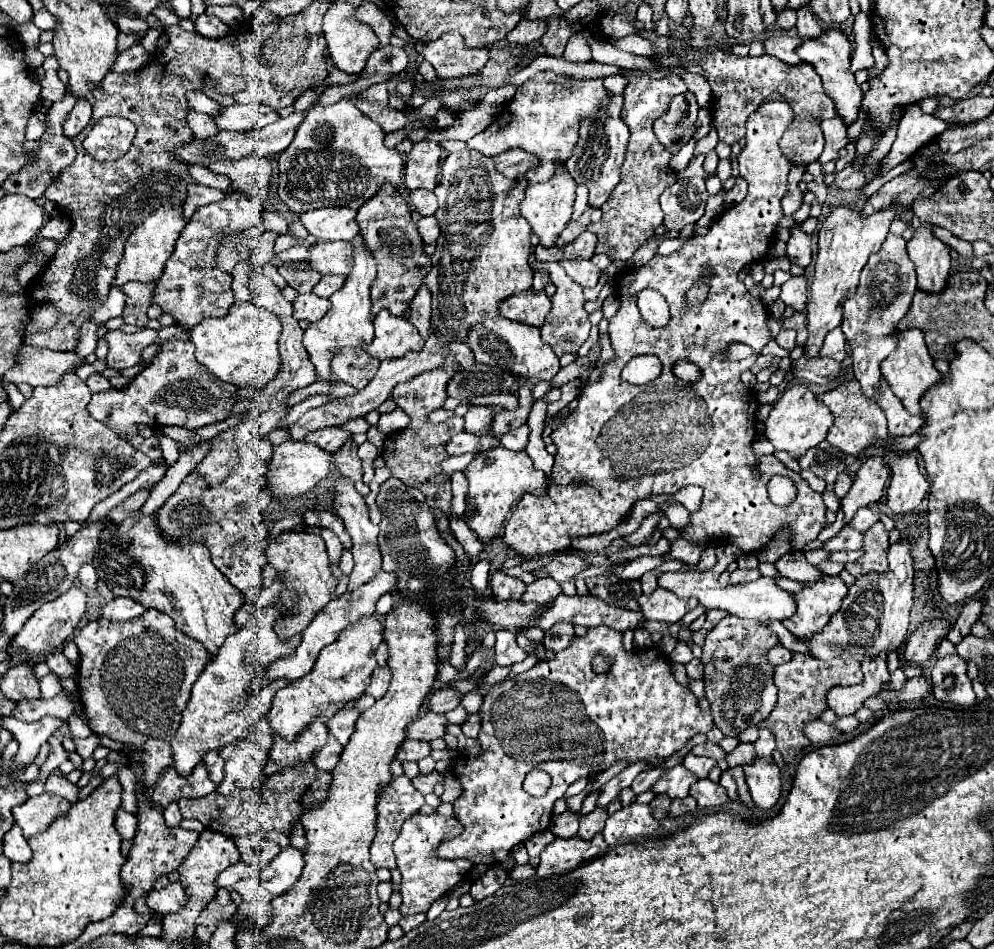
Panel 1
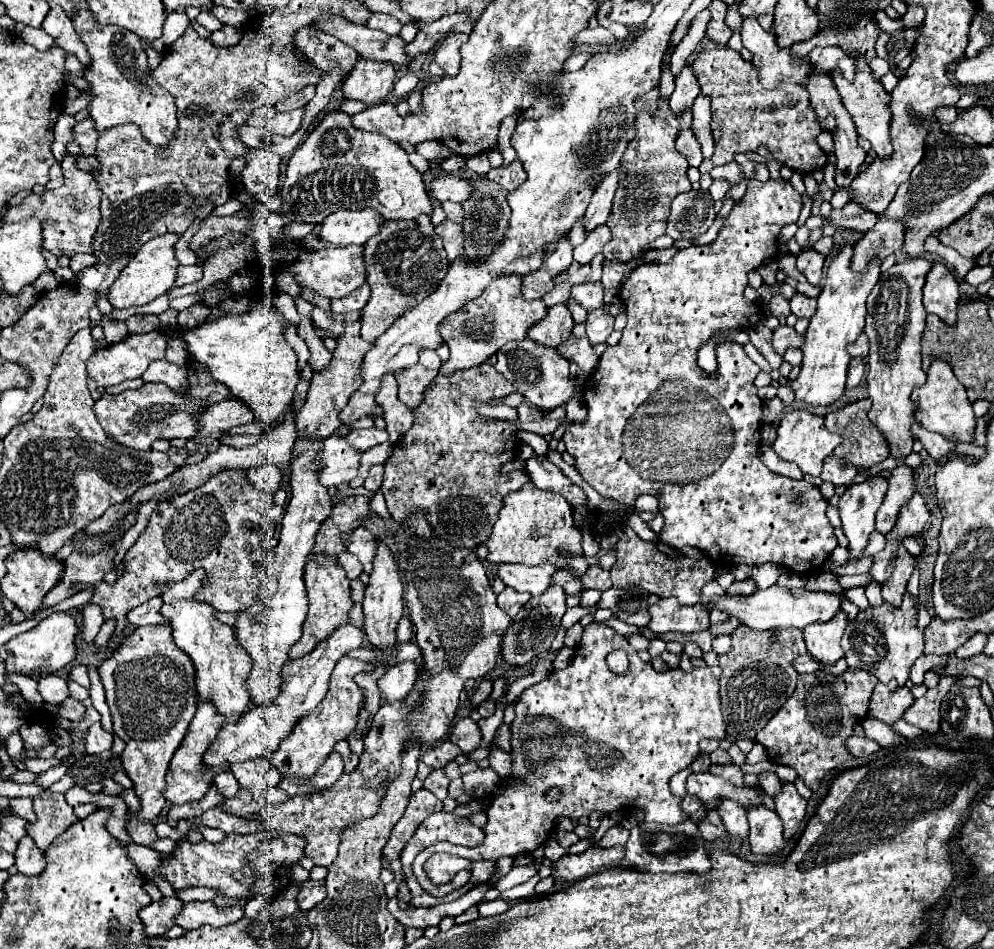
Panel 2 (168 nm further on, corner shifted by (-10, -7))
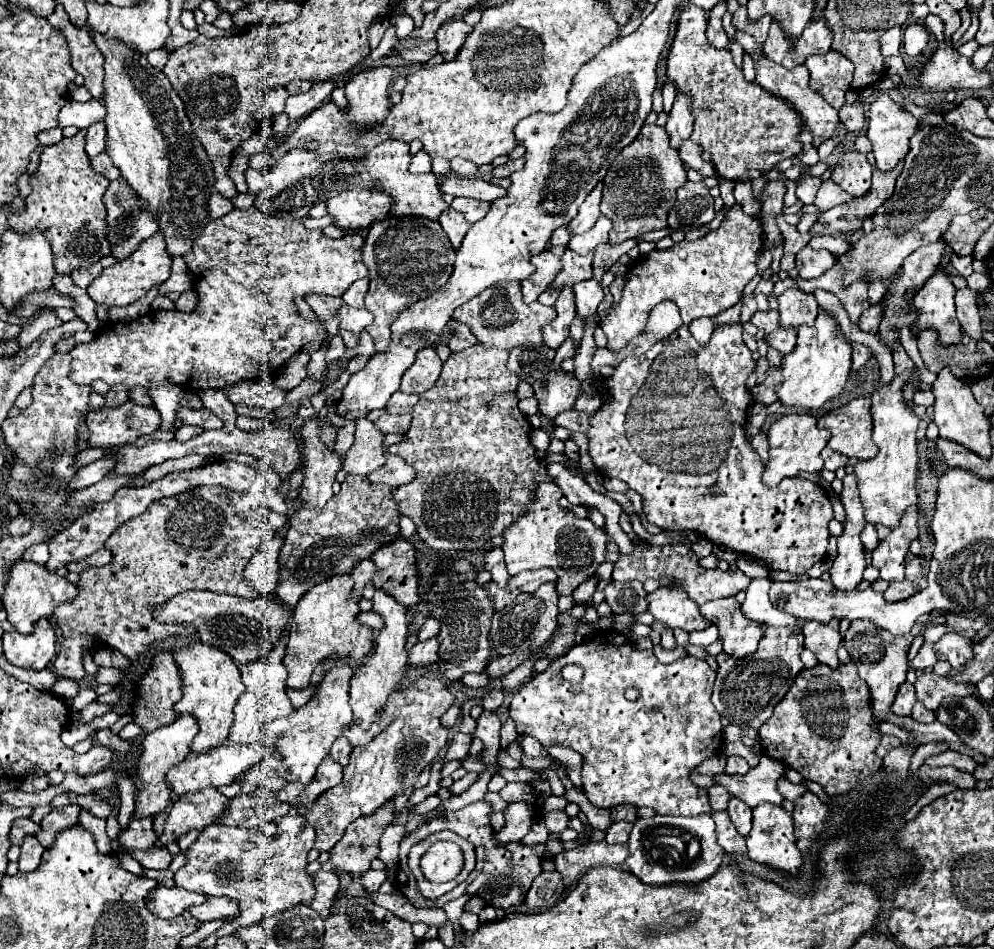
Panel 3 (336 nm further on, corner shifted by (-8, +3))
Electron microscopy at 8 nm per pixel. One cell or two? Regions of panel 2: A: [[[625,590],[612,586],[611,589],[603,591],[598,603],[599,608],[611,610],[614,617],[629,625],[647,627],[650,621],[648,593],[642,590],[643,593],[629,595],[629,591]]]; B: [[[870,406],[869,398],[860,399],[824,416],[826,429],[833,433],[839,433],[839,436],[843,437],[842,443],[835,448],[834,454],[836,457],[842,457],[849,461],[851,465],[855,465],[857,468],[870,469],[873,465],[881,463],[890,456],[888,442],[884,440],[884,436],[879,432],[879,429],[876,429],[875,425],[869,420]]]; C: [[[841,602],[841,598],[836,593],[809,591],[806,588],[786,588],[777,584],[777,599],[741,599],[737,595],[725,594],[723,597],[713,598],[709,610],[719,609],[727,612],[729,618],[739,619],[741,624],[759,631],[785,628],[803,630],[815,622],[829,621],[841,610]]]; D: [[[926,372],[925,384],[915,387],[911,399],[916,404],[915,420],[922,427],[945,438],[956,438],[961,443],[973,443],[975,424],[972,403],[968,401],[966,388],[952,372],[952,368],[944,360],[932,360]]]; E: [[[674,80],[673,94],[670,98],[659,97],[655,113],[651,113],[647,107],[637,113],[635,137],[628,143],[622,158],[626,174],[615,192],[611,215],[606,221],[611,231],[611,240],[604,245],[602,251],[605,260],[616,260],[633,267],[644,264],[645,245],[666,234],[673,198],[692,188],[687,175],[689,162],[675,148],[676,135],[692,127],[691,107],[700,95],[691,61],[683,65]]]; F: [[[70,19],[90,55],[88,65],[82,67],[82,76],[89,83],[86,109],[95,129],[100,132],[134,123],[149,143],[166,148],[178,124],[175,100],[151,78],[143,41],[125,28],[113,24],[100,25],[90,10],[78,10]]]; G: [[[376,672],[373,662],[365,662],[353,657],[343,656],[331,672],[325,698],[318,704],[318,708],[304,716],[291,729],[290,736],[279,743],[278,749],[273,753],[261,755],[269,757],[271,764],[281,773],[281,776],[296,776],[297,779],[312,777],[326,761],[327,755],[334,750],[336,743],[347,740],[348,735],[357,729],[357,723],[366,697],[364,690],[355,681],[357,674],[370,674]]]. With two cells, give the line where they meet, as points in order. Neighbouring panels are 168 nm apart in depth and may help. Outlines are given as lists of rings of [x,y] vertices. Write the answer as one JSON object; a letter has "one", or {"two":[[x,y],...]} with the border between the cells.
{"A":"one","B":"one","C":"one","D":"one","E":{"two":[[669,98],[667,103],[670,109],[677,114],[685,108],[690,108]]},"F":"one","G":"one"}

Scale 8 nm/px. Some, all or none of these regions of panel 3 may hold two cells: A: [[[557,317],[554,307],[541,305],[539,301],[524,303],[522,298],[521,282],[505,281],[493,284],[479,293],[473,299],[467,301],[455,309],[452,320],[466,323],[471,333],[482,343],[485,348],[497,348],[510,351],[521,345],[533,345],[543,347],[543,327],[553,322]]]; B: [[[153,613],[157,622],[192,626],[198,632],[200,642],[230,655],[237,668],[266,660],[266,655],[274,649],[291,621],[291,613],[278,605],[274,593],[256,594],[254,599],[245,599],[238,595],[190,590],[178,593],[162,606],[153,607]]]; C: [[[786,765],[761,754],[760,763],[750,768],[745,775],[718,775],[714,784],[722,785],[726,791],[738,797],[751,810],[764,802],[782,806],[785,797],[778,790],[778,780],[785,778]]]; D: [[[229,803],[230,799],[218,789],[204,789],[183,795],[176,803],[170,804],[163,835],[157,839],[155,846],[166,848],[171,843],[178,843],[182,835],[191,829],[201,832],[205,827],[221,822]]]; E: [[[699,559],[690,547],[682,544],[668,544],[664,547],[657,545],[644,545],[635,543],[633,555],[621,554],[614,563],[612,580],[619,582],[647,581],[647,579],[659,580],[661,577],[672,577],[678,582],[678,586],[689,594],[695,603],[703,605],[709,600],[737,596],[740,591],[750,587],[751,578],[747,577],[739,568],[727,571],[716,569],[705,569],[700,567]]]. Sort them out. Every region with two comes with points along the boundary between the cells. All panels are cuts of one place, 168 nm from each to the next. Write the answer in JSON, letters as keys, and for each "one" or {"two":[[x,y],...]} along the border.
{"A":"one","B":"one","C":"one","D":"one","E":"one"}

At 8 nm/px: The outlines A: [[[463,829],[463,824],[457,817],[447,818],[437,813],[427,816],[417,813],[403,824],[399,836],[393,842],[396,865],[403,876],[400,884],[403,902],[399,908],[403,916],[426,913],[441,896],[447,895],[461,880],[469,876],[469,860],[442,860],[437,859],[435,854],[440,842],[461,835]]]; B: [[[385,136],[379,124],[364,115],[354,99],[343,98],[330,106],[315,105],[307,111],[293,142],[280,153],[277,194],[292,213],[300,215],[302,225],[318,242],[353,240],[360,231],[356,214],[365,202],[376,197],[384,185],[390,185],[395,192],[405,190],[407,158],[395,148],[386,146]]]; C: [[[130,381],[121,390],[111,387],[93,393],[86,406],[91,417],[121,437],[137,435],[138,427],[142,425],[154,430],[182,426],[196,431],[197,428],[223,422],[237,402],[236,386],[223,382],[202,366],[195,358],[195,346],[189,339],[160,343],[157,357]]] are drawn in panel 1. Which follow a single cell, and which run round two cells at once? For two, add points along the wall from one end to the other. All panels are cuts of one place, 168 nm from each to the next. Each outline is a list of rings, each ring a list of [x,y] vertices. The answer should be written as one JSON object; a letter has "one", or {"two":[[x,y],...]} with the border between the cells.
{"A":"one","B":{"two":[[356,211],[342,205],[329,205],[309,209],[300,215]]},"C":"one"}

